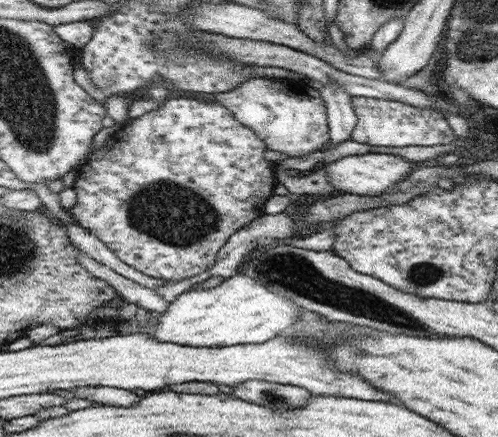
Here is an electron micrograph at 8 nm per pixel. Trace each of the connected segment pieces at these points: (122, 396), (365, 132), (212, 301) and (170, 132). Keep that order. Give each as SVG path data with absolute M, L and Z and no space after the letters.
M78 386L72 390L74 396L92 400L100 405L130 408L140 402L140 396L134 391L112 386Z
M354 96L352 108L357 123L351 140L371 146L434 146L448 144L455 139L446 117L432 108L416 108L412 104L388 101L378 98Z
M237 273L233 277L230 277L228 279L224 279L224 281L214 287L210 288L207 290L188 290L182 293L181 295L178 295L176 299L172 302L169 303L168 309L165 311L163 316L156 320L156 326L155 326L155 331L151 330L151 323L150 323L150 328L149 332L150 334L154 335L154 338L158 339L160 342L174 342L178 343L181 345L186 345L186 346L205 346L205 347L223 347L223 346L228 346L228 345L239 345L239 344L250 344L252 343L254 346L260 345L263 342L266 342L272 338L274 338L276 335L279 335L282 332L288 331L292 329L296 323L296 320L298 320L298 316L300 316L301 309L292 301L292 299L288 299L286 295L282 295L280 293L276 293L274 291L270 291L266 286L262 285L262 283L244 275Z
M172 98L168 99L158 109L145 112L135 119L129 119L120 127L110 140L102 148L96 150L89 161L85 162L75 178L73 189L77 194L77 202L69 212L73 220L96 235L116 256L126 264L133 266L136 270L152 276L152 278L164 278L168 282L175 282L184 278L196 276L216 264L216 254L226 244L226 241L240 228L250 224L252 220L264 213L266 199L275 194L274 188L277 183L275 176L274 161L264 158L264 151L268 149L266 142L258 135L240 124L228 109L216 102L200 102L194 98Z

